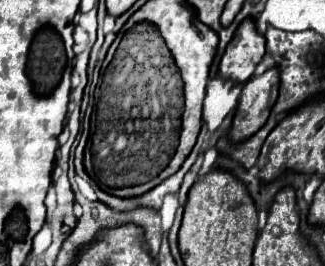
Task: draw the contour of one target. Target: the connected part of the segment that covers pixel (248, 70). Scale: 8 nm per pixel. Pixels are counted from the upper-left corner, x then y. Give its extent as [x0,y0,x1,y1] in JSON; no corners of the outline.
[217,19,265,85]

